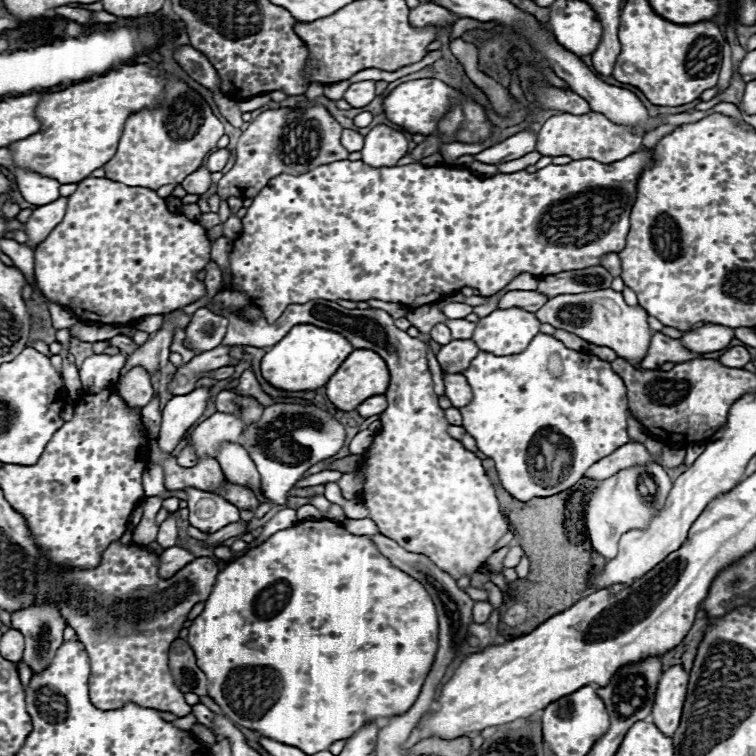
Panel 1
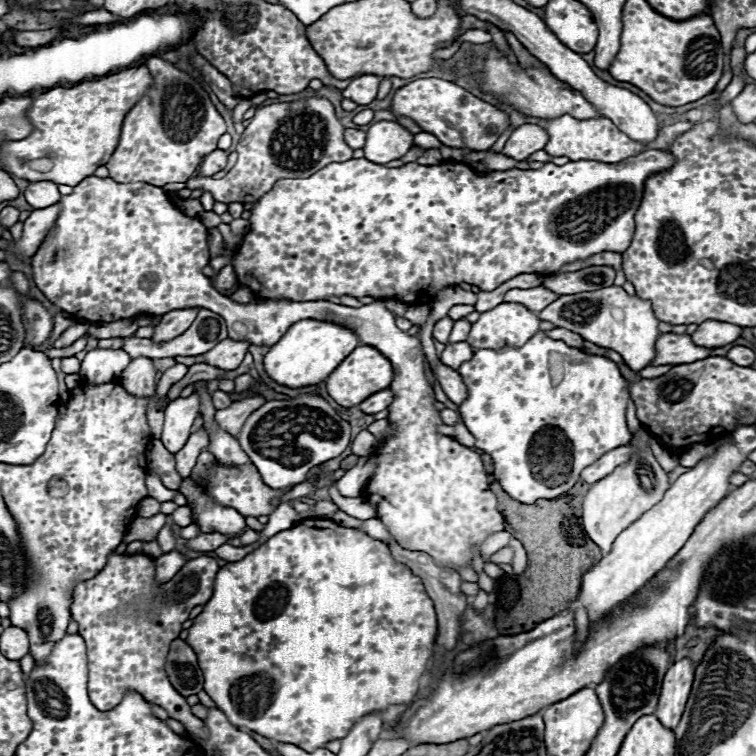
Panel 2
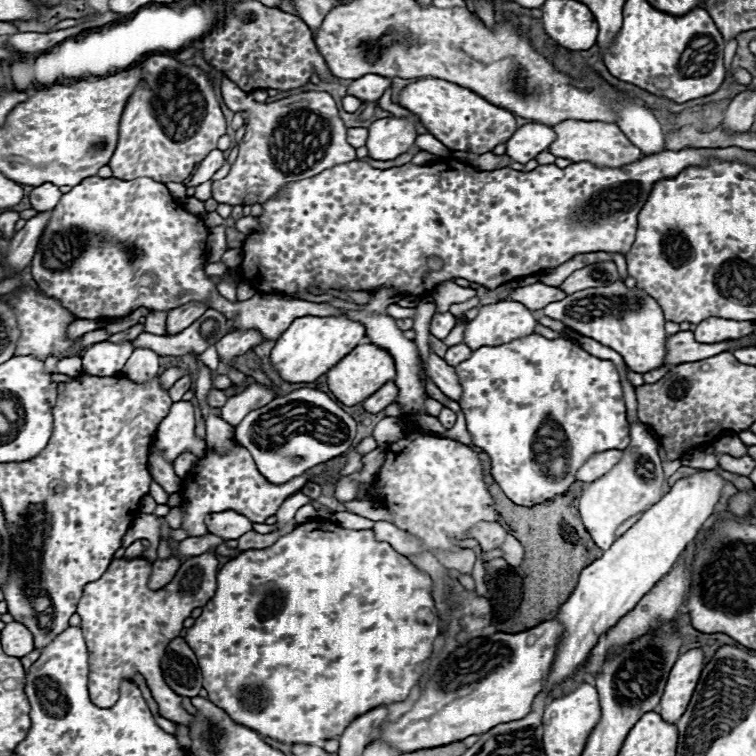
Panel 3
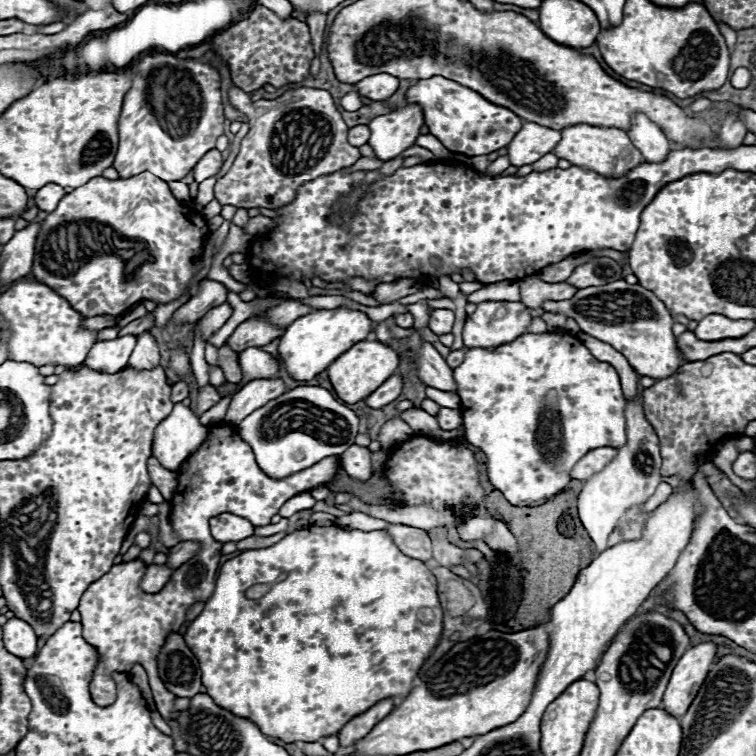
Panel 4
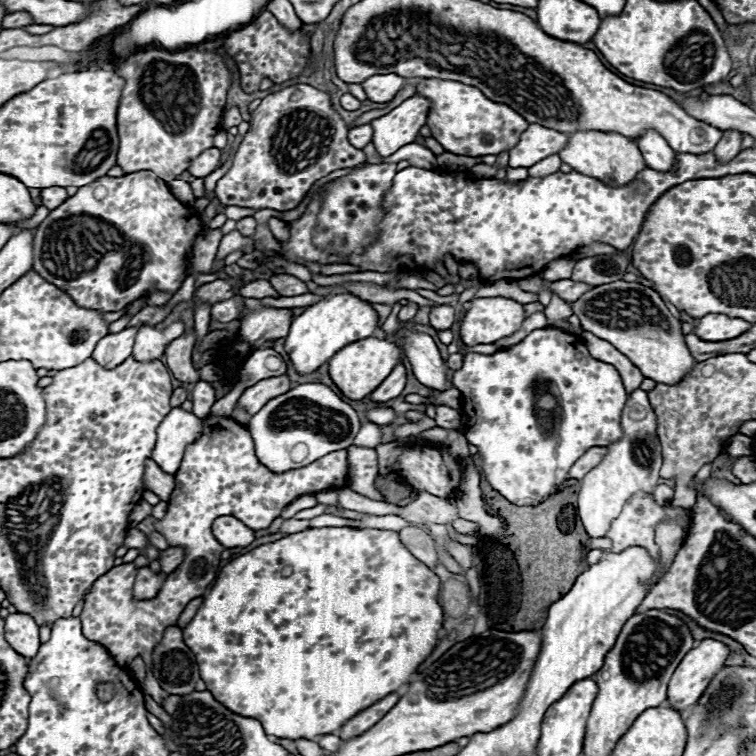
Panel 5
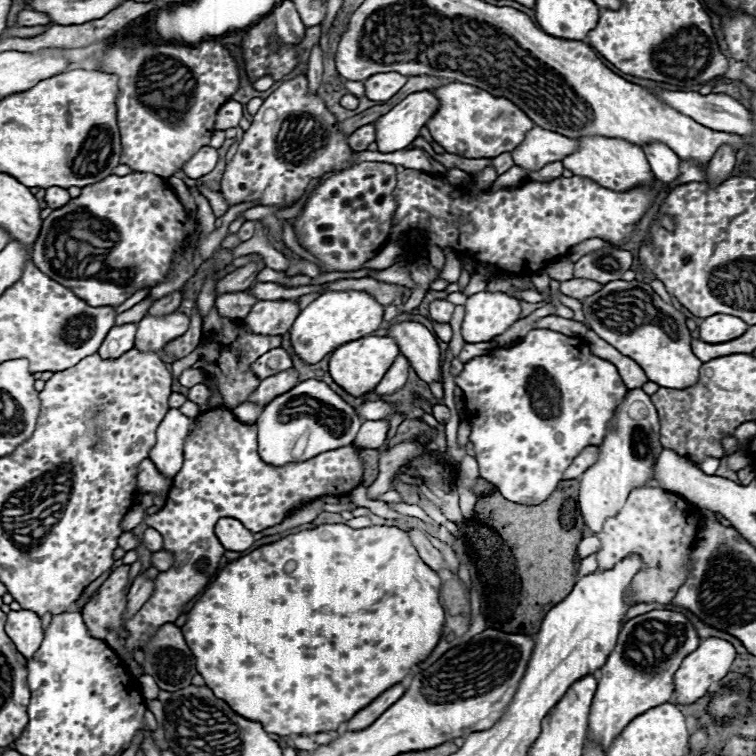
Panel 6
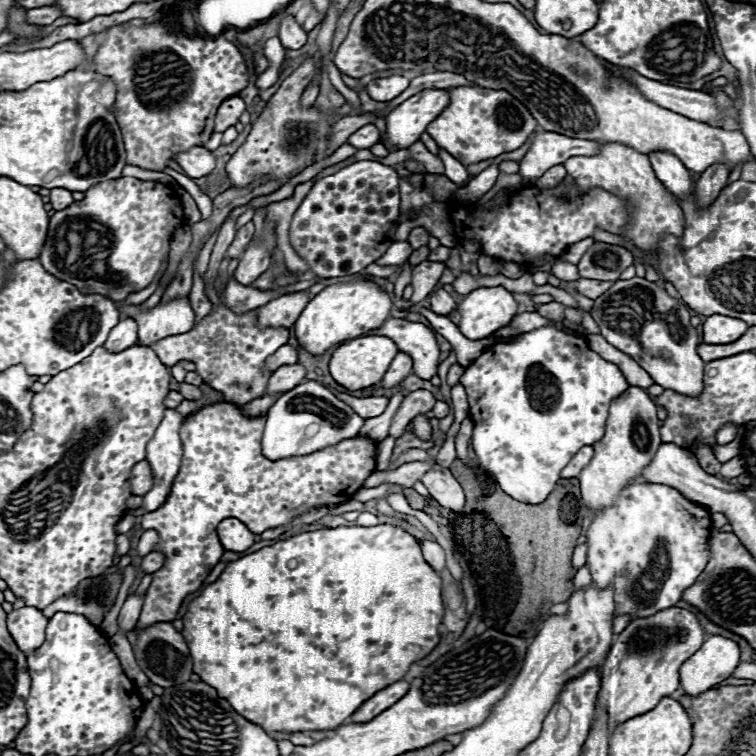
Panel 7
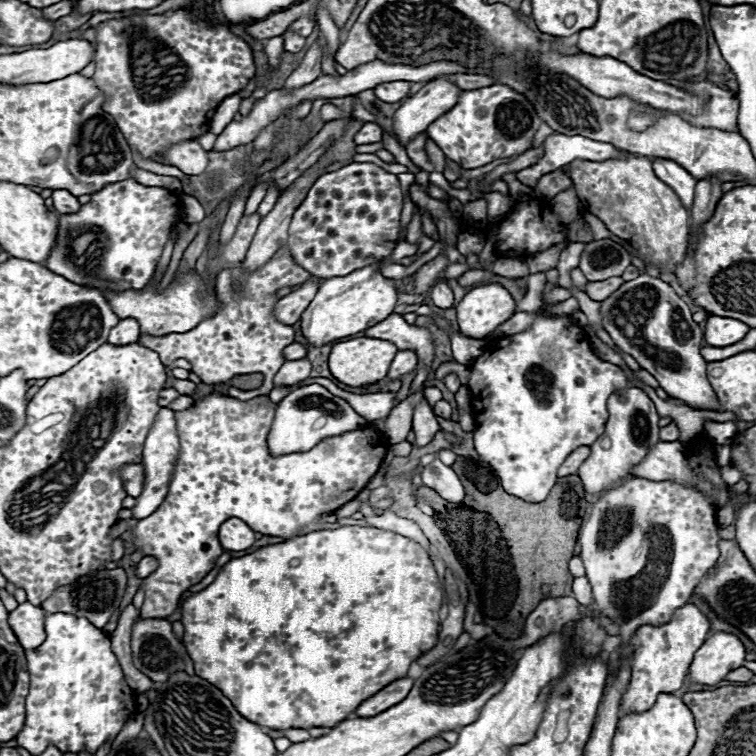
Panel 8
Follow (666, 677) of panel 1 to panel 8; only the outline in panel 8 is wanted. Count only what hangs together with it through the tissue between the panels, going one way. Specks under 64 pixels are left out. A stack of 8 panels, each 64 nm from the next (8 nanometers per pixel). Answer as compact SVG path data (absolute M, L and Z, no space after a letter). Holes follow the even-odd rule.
M716 632L694 654L688 678L694 684L716 684L728 672L740 668L744 664L744 656L746 648L738 636L730 632Z

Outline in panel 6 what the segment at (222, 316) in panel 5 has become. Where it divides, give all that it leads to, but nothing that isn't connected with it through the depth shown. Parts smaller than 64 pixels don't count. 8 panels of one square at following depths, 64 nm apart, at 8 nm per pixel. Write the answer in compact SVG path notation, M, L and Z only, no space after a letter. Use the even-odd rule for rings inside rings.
M246 290L226 292L226 294L216 298L216 308L218 308L220 316L226 316L226 318L246 318L250 308L254 306L254 302L258 302L258 298L254 298Z

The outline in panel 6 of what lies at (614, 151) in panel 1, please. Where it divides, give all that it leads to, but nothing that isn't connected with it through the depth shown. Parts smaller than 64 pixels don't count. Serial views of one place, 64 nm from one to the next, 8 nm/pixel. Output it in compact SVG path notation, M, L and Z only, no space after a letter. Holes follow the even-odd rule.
M586 136L586 138L578 138L578 140L582 142L578 152L574 152L562 160L564 168L568 168L574 176L588 178L614 192L626 192L626 190L632 190L638 186L654 184L650 164L646 162L646 154L640 146L634 146L620 138L604 138L604 136Z

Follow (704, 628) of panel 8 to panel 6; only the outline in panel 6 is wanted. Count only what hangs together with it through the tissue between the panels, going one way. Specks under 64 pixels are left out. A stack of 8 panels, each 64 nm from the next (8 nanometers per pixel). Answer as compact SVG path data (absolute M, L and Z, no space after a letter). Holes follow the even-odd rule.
M652 610L628 620L622 626L616 648L608 656L606 664L594 672L598 690L588 718L590 738L600 742L602 748L608 748L626 722L662 702L668 702L674 694L674 674L678 666L686 654L698 648L698 644L698 632L682 612Z

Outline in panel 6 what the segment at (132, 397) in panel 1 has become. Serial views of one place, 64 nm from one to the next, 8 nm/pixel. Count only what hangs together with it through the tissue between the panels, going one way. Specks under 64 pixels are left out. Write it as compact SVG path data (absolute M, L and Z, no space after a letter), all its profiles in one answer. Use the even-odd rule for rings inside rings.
M170 312L164 316L144 316L138 322L138 334L134 346L142 352L158 352L170 340L182 336L190 326L190 318L184 312Z

